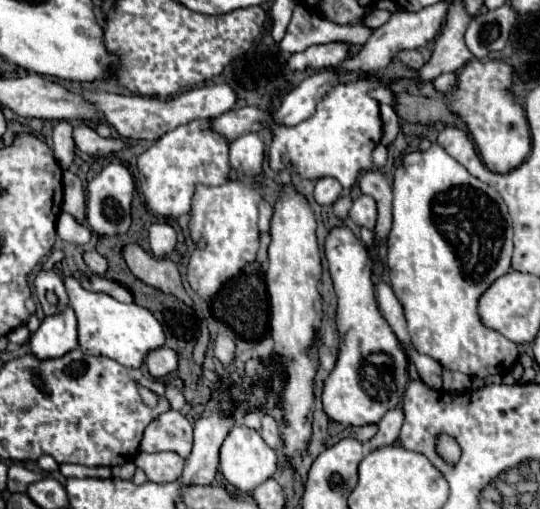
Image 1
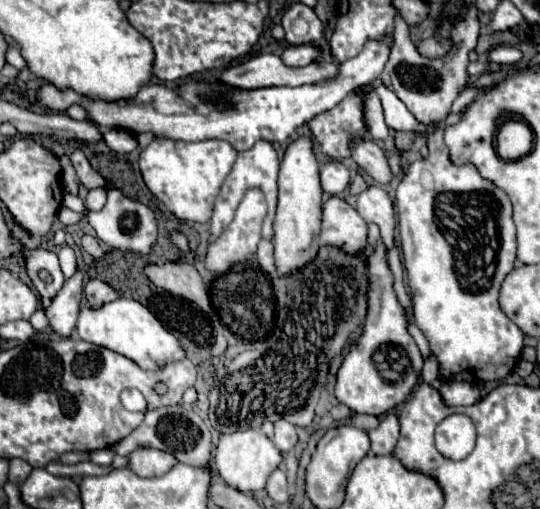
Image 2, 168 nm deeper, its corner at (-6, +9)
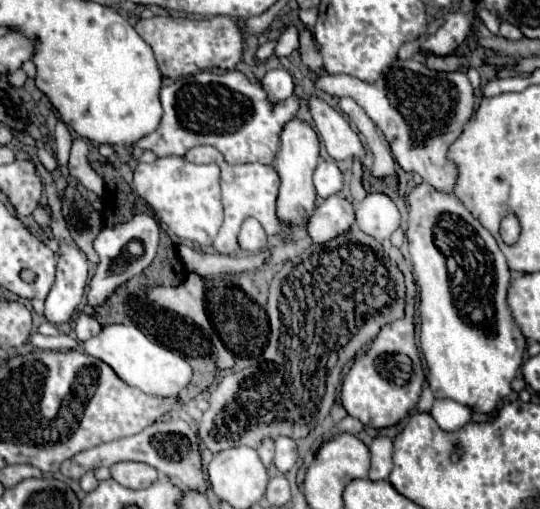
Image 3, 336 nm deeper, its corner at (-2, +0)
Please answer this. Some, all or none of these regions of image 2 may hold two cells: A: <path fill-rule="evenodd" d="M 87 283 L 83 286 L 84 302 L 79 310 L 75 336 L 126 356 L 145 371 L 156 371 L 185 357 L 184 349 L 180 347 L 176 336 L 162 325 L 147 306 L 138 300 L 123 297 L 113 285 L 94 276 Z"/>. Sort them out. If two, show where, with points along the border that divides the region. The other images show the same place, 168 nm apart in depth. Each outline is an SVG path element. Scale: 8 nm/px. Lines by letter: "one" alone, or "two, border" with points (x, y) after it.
A: two, border (122, 297), (106, 301), (95, 307), (84, 302)

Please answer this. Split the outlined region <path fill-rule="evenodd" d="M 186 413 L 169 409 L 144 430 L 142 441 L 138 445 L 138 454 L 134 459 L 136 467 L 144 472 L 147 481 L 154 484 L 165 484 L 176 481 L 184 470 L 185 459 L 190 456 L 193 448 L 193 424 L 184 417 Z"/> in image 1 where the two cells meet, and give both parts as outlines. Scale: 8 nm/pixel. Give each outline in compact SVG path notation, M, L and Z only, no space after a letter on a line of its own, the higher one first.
M169 409L144 430L138 451L142 453L173 452L183 460L193 448L193 424L184 417L186 413Z
M138 452L134 463L144 472L147 481L165 484L178 479L179 474L184 470L185 460L173 452Z

